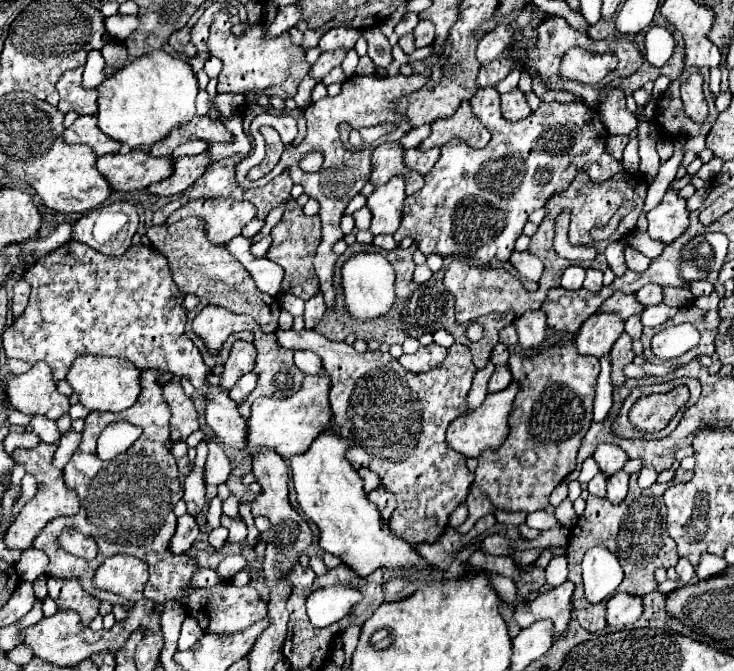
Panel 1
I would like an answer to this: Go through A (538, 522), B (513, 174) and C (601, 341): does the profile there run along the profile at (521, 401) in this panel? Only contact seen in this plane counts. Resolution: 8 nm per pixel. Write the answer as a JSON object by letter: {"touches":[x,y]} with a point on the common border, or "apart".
{"A":{"touches":[536,511]},"B":"apart","C":{"touches":[584,355]}}

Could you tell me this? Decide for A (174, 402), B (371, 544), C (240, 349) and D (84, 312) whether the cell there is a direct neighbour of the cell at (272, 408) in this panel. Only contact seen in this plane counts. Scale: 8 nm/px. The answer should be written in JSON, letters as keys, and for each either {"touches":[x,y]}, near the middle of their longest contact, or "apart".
{"A":"apart","B":{"touches":[311,442]},"C":"apart","D":{"touches":[244,433]}}

